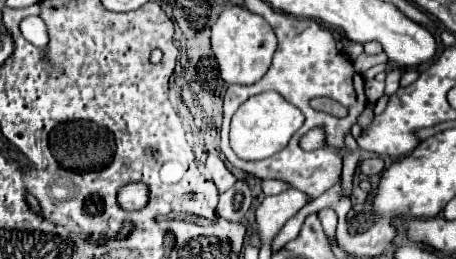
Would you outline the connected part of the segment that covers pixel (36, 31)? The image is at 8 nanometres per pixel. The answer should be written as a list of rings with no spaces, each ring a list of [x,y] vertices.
[[[25,17],[19,23],[21,35],[35,45],[37,49],[41,49],[43,53],[49,51],[49,35],[47,35],[47,25],[45,21],[41,21],[41,17]]]

